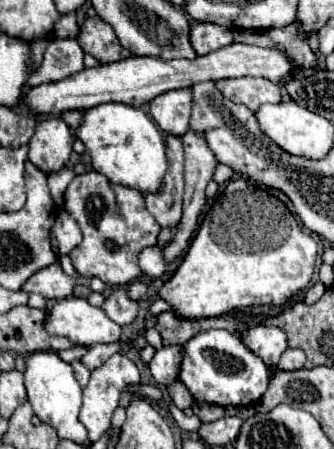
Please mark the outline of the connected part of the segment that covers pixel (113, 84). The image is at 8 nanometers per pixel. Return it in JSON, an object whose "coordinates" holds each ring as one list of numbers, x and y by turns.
{"coordinates":[[232,43,224,49,216,49,206,55,198,55,196,59,170,59,162,61,158,57,128,57,124,61,108,63,108,65,96,65,96,67,84,67,82,71,54,81,54,83,42,83,32,87,24,95,24,103,34,111,34,113,46,113,46,115,58,115,66,109,90,109,100,103,128,103,134,107,150,103,156,95,180,89,180,87,192,87,202,81,218,81,226,77,266,77,274,83,282,83,284,79,290,77,290,73,296,77,300,73,298,65,292,65,286,55,278,49,264,49,264,47,254,47,254,45,242,45,242,43]]}

